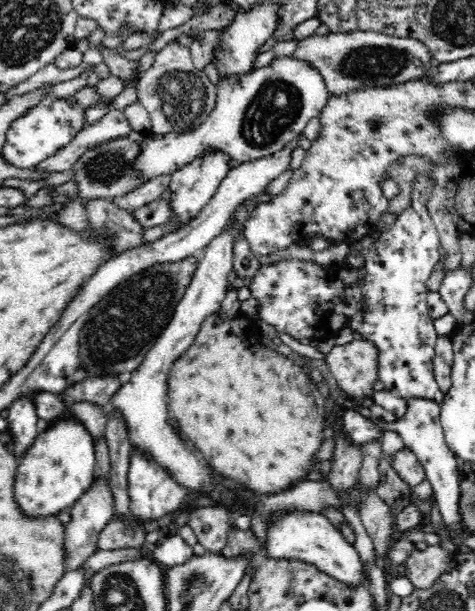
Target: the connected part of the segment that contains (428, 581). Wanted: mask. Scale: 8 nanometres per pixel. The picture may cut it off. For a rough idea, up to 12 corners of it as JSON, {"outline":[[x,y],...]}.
{"outline":[[439,545],[413,548],[403,563],[415,590],[429,590],[452,561]]}

